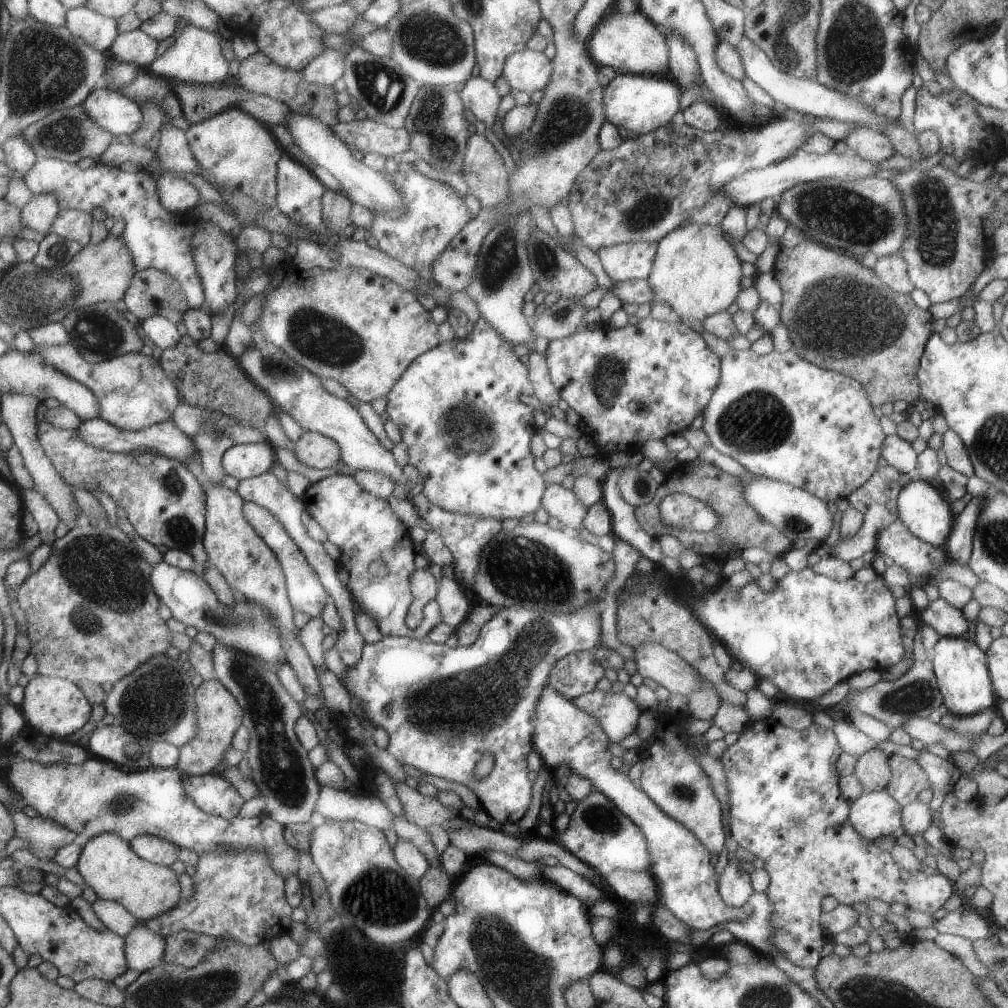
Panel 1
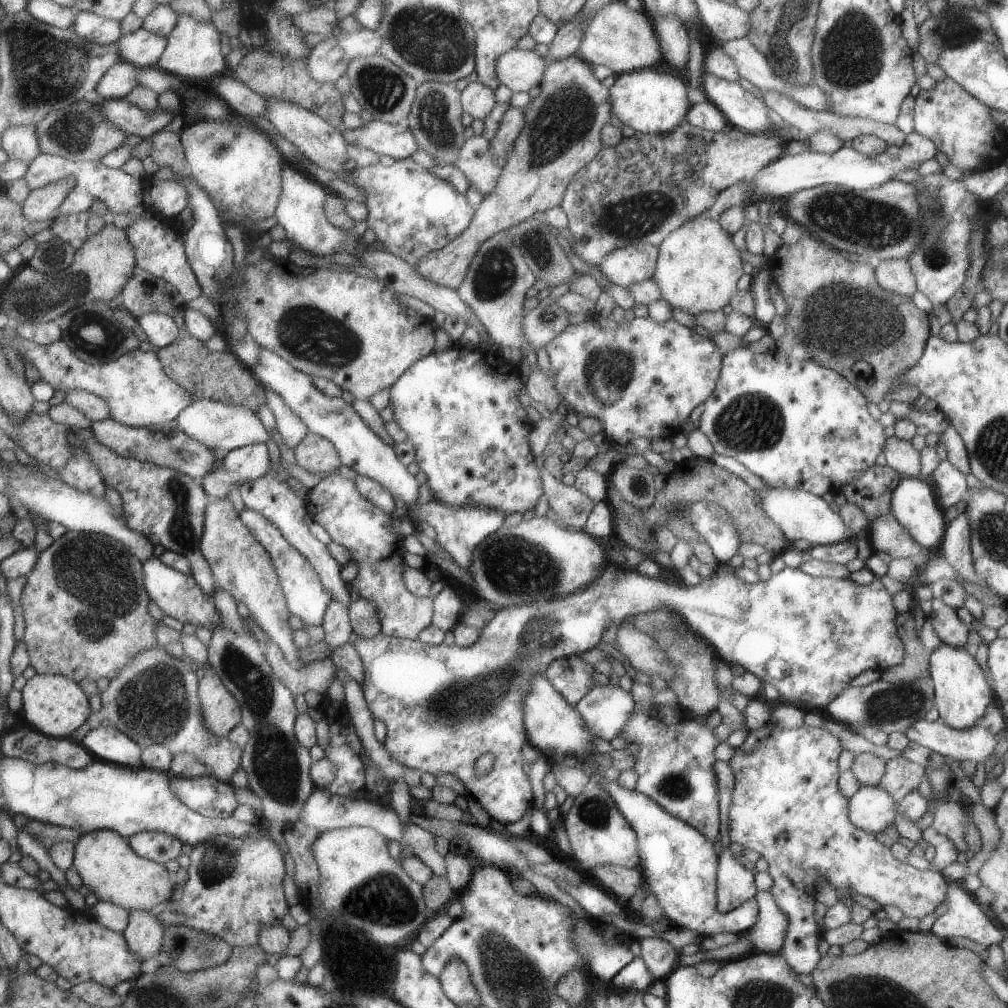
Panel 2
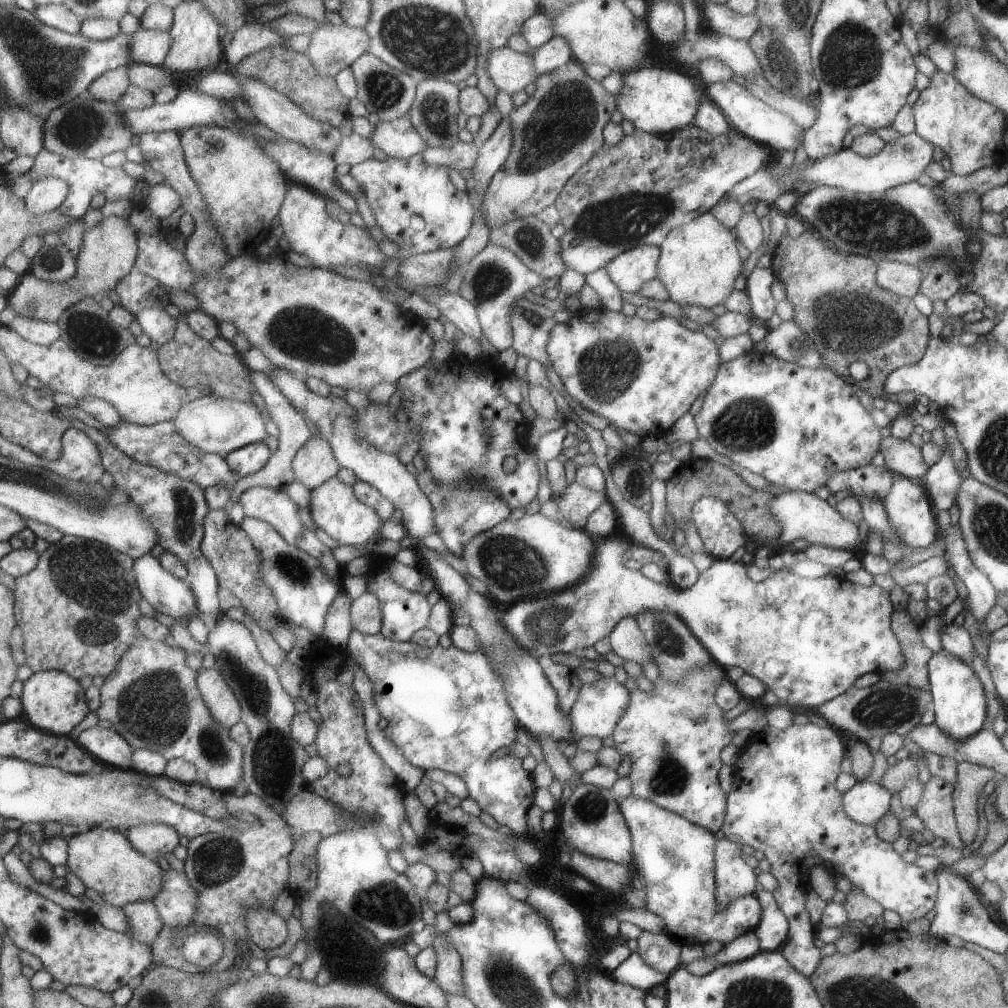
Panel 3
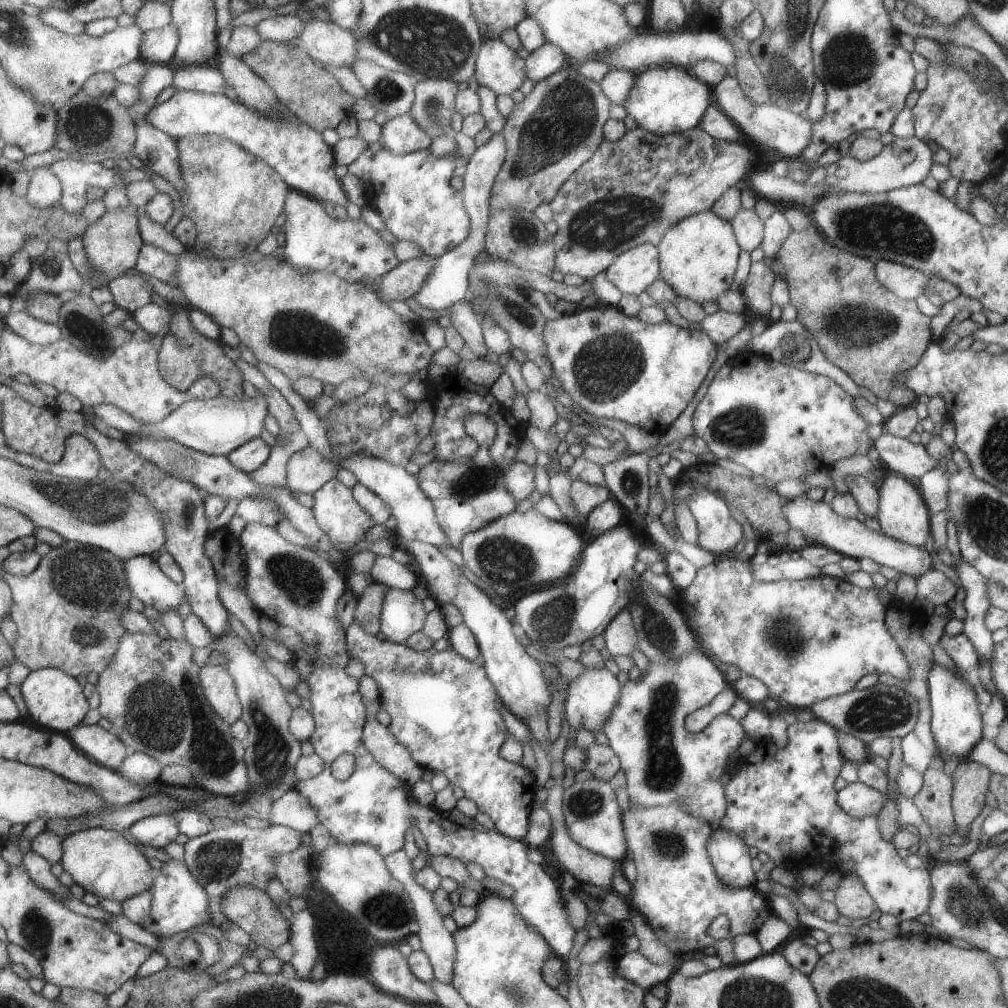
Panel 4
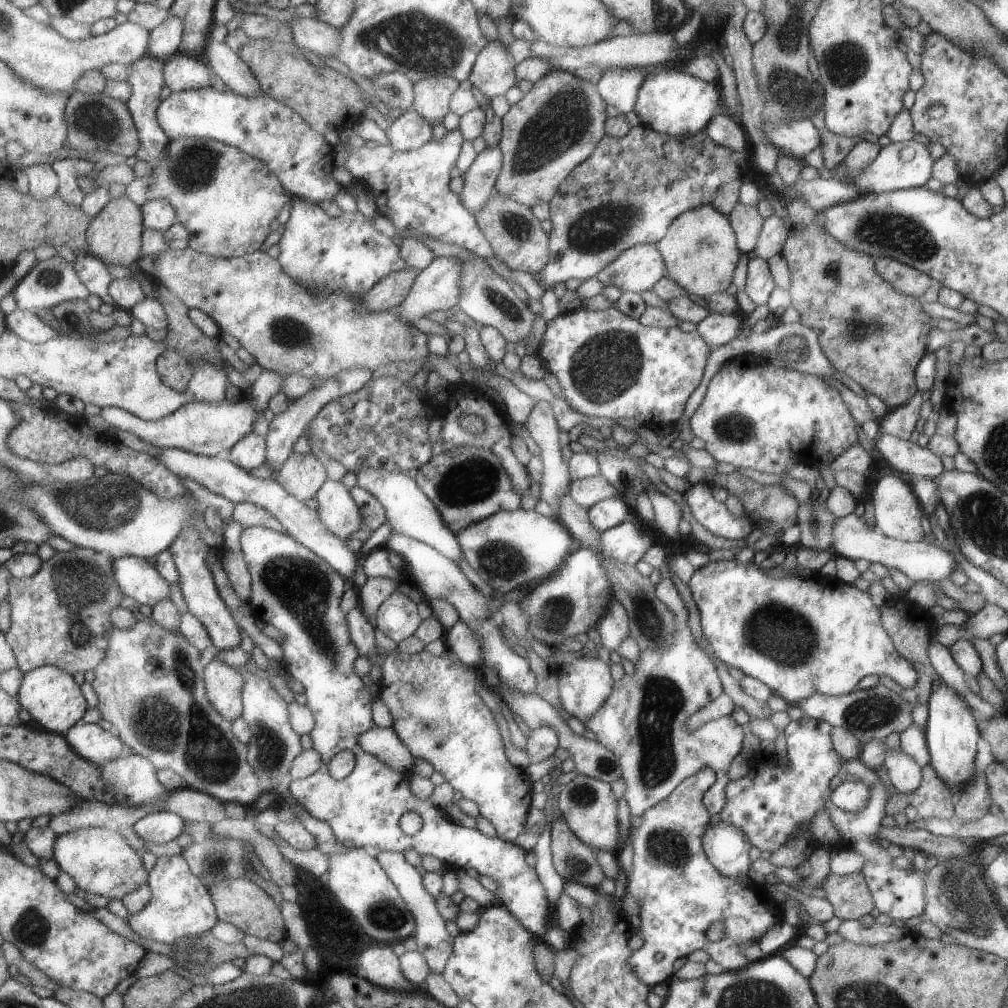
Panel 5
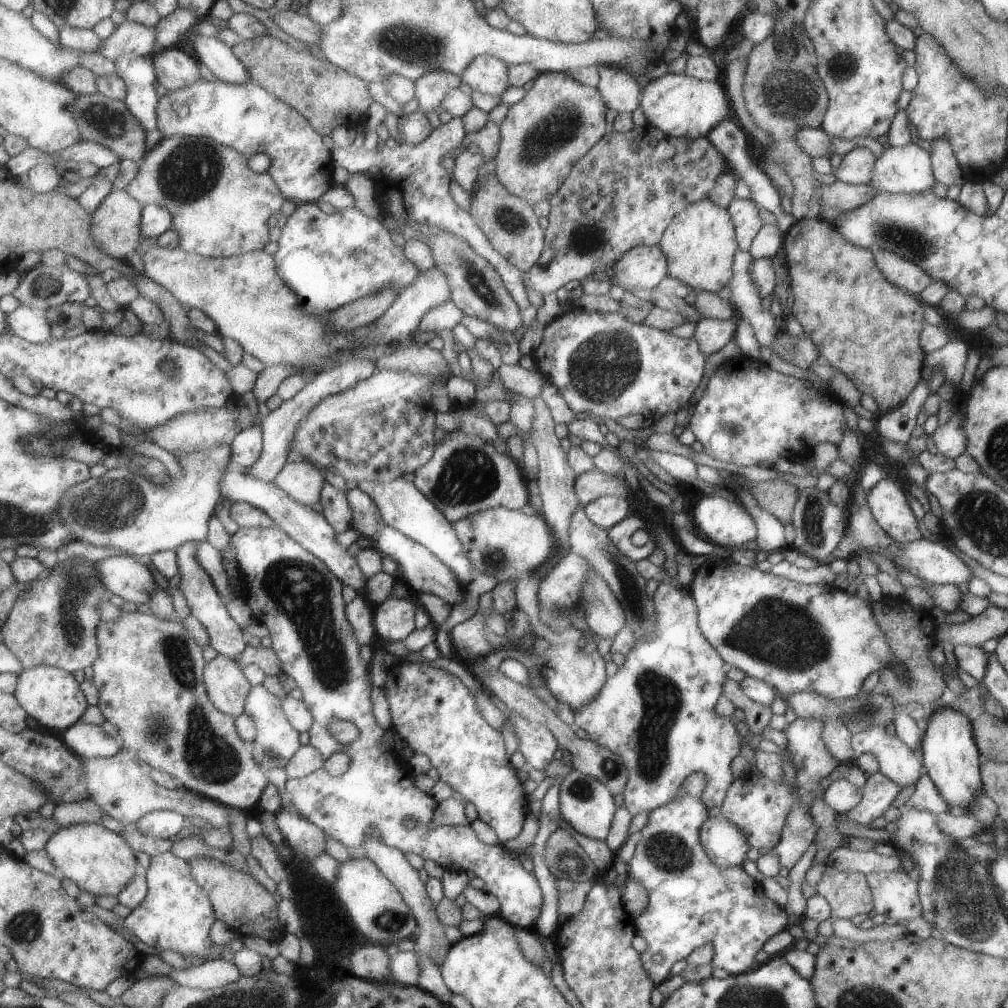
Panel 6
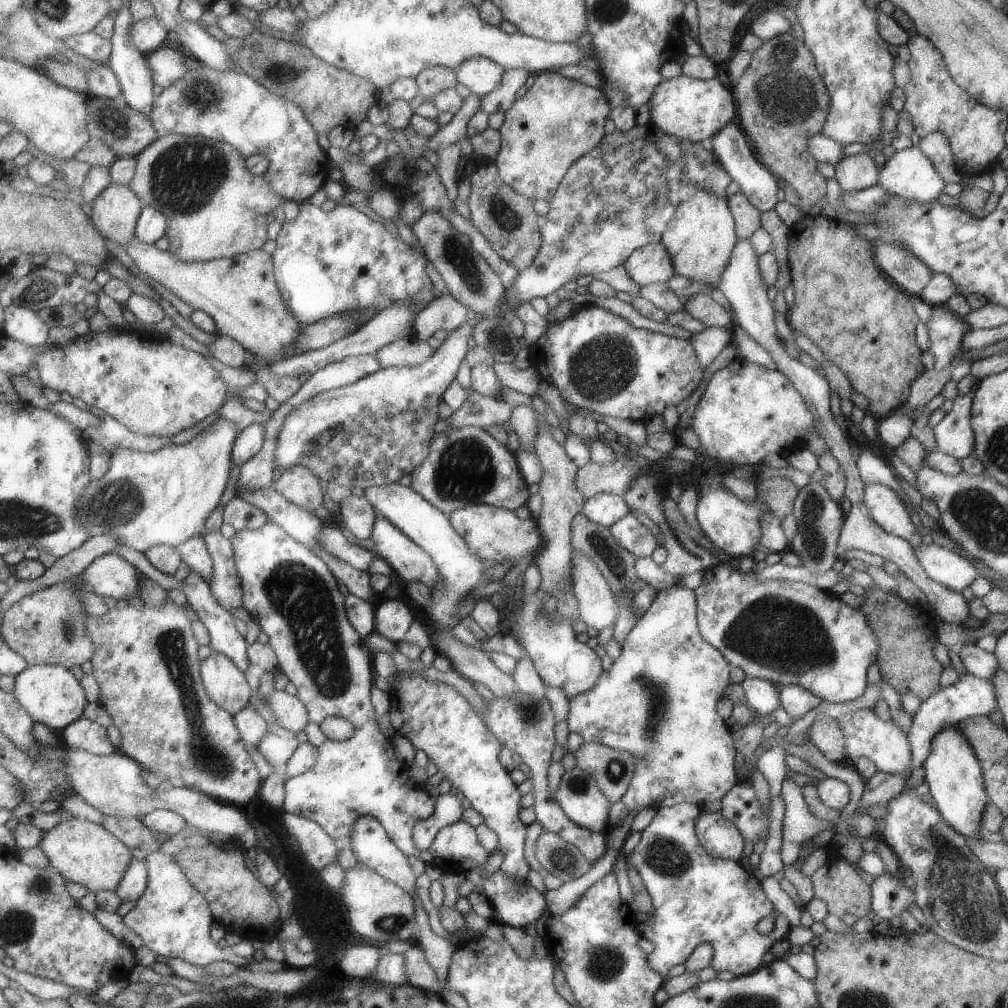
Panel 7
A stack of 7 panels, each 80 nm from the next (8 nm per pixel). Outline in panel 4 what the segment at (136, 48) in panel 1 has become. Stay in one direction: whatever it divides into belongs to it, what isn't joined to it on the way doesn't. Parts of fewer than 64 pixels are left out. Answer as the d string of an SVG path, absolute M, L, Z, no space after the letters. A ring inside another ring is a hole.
M173 23L162 29L144 31L141 58L150 64L169 63L175 56L179 41L180 36Z

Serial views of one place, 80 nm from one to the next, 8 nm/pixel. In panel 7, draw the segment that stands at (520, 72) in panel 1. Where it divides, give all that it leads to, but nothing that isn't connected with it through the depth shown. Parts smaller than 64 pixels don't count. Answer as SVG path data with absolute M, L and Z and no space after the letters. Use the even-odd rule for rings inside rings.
M471 56L463 60L454 73L457 83L469 89L470 93L481 97L499 86L504 70L487 58Z

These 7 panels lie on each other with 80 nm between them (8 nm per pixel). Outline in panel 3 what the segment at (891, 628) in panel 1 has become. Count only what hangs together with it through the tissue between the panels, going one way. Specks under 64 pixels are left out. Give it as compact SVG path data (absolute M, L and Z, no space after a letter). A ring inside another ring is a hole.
M713 497L700 498L693 503L690 520L694 522L697 534L703 541L707 554L713 559L710 566L705 571L701 572L701 574L698 574L698 579L690 587L682 589L670 582L653 582L651 579L643 576L641 571L625 568L625 566L623 566L623 561L625 559L627 560L629 557L629 548L631 548L633 542L621 531L618 531L617 535L607 537L596 547L593 560L591 560L591 565L588 568L587 576L583 580L579 581L576 585L573 585L567 592L563 590L563 592L557 592L557 594L551 594L551 598L549 598L549 596L541 598L540 596L539 600L537 600L537 598L531 598L517 601L513 606L509 606L507 610L503 610L500 613L499 622L509 633L510 638L520 645L521 649L527 651L530 655L533 655L538 659L540 656L549 656L551 658L552 654L557 654L557 652L561 652L561 654L569 654L571 650L582 650L586 646L591 646L595 644L597 640L601 640L601 638L607 636L610 633L610 630L625 617L634 617L635 615L644 613L646 610L671 613L677 615L687 625L687 628L697 637L697 640L699 640L699 642L701 642L707 649L707 652L711 655L715 664L722 668L739 666L745 674L754 676L766 686L767 690L771 690L776 696L777 704L784 704L786 707L797 710L798 712L804 712L805 710L809 710L809 708L818 708L818 706L821 706L824 702L839 696L839 694L847 691L848 688L854 684L856 678L859 678L859 676L866 672L882 674L886 671L896 671L898 668L901 668L904 656L902 655L900 644L890 627L891 613L894 611L894 608L890 601L889 591L884 590L874 583L868 587L854 585L850 581L844 579L843 576L825 575L817 578L801 577L787 569L773 571L770 575L767 575L763 581L754 583L745 575L747 566L743 566L740 562L734 563L727 560L737 548L741 548L741 546L746 544L747 538L741 523L729 512L729 509L725 504ZM354 629L349 636L349 644L345 648L345 653L350 654L350 657L355 659L355 661L367 672L369 675L369 680L372 684L372 699L377 712L380 717L383 717L386 721L386 727L384 728L384 737L391 741L391 744L401 752L402 757L409 762L412 767L421 769L423 772L427 770L443 770L443 772L450 772L451 774L456 774L463 780L468 790L468 797L471 800L475 800L478 804L481 812L485 812L492 816L496 822L501 826L507 826L512 832L511 835L522 837L525 830L527 830L526 825L526 814L532 804L534 789L534 780L530 773L523 770L521 767L521 759L513 755L503 754L499 758L489 758L495 750L499 748L510 747L515 743L515 736L517 734L517 729L520 727L518 724L517 717L512 711L512 708L507 702L504 688L502 687L502 680L498 679L497 673L492 667L491 661L486 657L482 647L477 647L477 650L467 651L458 649L453 645L445 648L439 644L434 647L425 648L421 645L415 644L413 641L392 641L388 637L384 637L380 632L377 634L363 634L361 631Z

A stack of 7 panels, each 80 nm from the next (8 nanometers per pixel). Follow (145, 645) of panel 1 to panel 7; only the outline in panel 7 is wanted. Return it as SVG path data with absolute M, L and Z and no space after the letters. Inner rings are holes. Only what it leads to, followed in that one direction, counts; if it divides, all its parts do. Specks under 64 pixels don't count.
M71 578L67 582L55 584L55 586L21 598L7 612L4 612L5 641L17 654L21 654L29 665L62 665L71 670L75 666L85 664L87 660L92 661L96 648L89 632L87 632L87 618L90 615L85 612L85 606L83 606L85 592L93 592L93 588L85 586L85 584L81 586Z

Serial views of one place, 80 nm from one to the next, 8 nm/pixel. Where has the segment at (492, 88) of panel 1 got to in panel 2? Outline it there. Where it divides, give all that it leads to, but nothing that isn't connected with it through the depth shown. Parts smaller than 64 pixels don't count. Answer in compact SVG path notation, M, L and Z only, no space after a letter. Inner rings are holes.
M474 78L460 92L462 112L467 112L473 119L483 120L495 102L493 91Z

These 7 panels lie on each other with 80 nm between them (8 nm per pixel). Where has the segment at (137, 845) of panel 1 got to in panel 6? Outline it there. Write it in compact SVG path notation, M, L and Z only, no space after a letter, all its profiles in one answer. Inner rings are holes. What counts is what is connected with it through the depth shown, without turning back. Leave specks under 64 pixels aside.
M155 811L142 816L136 823L139 830L146 835L168 839L187 826L187 818L177 811Z

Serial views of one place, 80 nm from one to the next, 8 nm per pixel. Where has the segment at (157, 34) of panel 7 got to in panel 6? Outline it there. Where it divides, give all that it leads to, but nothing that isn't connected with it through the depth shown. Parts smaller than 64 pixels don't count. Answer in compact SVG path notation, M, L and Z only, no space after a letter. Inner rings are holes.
M127 20L104 40L104 47L96 52L113 61L127 53L142 57L154 56L160 50L156 36L156 27Z

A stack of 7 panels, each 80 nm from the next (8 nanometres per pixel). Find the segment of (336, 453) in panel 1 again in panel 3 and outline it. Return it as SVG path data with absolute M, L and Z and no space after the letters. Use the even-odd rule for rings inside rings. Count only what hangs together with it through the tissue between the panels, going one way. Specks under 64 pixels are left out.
M313 435L294 458L296 481L313 490L341 470L332 444L321 435Z

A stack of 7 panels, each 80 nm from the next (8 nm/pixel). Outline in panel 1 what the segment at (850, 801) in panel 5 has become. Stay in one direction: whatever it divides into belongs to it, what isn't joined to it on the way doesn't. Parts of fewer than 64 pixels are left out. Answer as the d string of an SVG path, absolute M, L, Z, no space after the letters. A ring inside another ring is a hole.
M886 789L863 793L849 802L848 819L863 838L874 841L877 837L901 831L901 806Z

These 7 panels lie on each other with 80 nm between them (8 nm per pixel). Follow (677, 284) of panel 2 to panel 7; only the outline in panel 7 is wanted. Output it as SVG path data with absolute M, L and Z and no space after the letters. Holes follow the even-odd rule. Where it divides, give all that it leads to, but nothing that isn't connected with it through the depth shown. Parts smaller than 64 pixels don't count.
M697 190L689 200L681 200L661 234L661 246L667 250L673 275L683 276L715 289L723 268L729 262L735 243L734 221L728 210L726 198L719 198L707 190Z

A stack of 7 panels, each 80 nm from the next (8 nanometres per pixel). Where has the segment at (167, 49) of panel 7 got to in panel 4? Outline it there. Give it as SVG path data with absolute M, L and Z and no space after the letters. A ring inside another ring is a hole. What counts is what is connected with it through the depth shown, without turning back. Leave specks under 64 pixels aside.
M185 65L174 68L174 87L177 90L201 91L212 95L225 95L229 81L221 69L209 65Z

